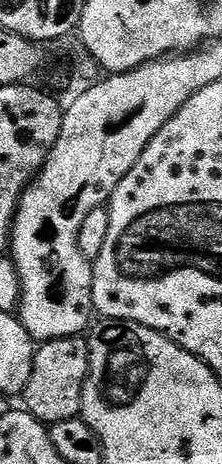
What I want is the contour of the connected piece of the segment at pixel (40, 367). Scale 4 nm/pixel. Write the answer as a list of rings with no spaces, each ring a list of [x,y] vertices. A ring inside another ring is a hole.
[[[85,337],[57,338],[35,349],[32,376],[24,391],[24,409],[37,422],[53,424],[82,413],[82,397],[90,371],[90,344]]]

